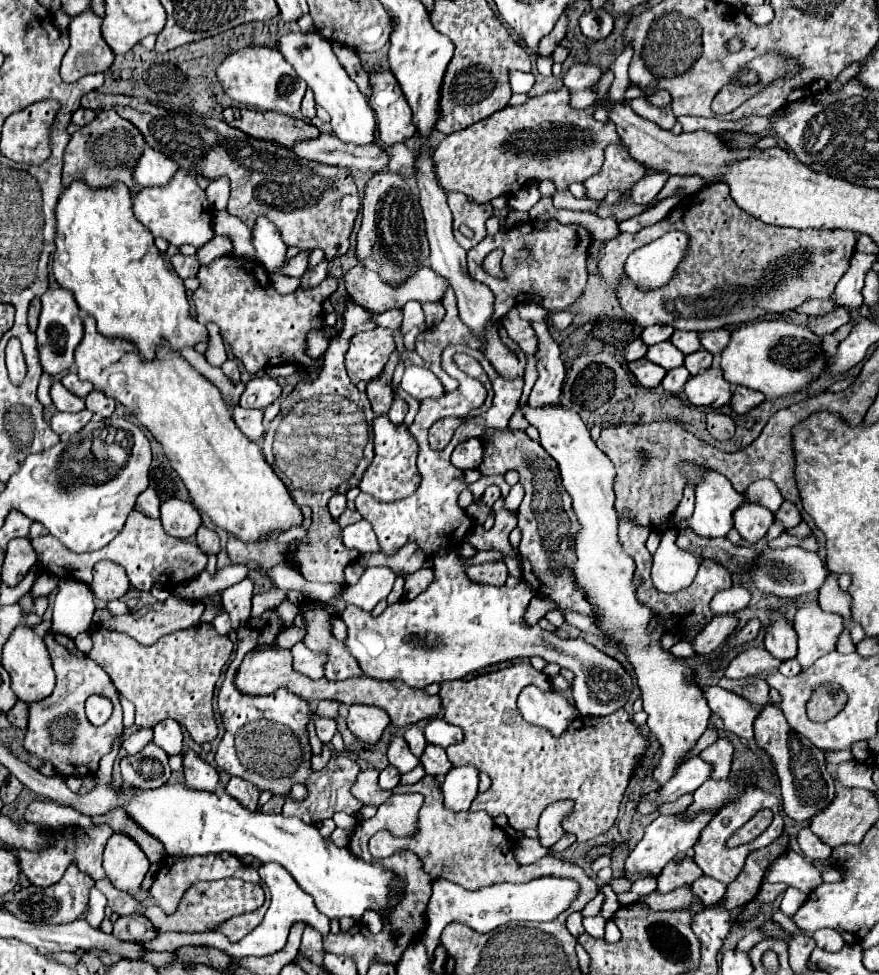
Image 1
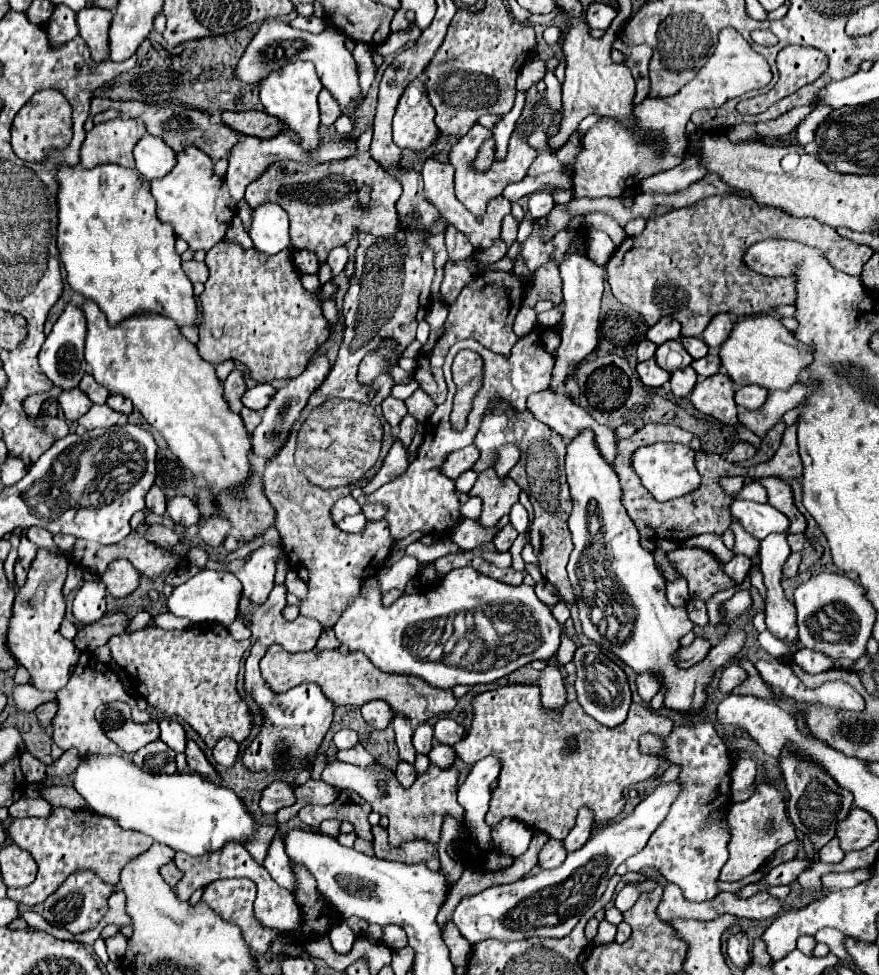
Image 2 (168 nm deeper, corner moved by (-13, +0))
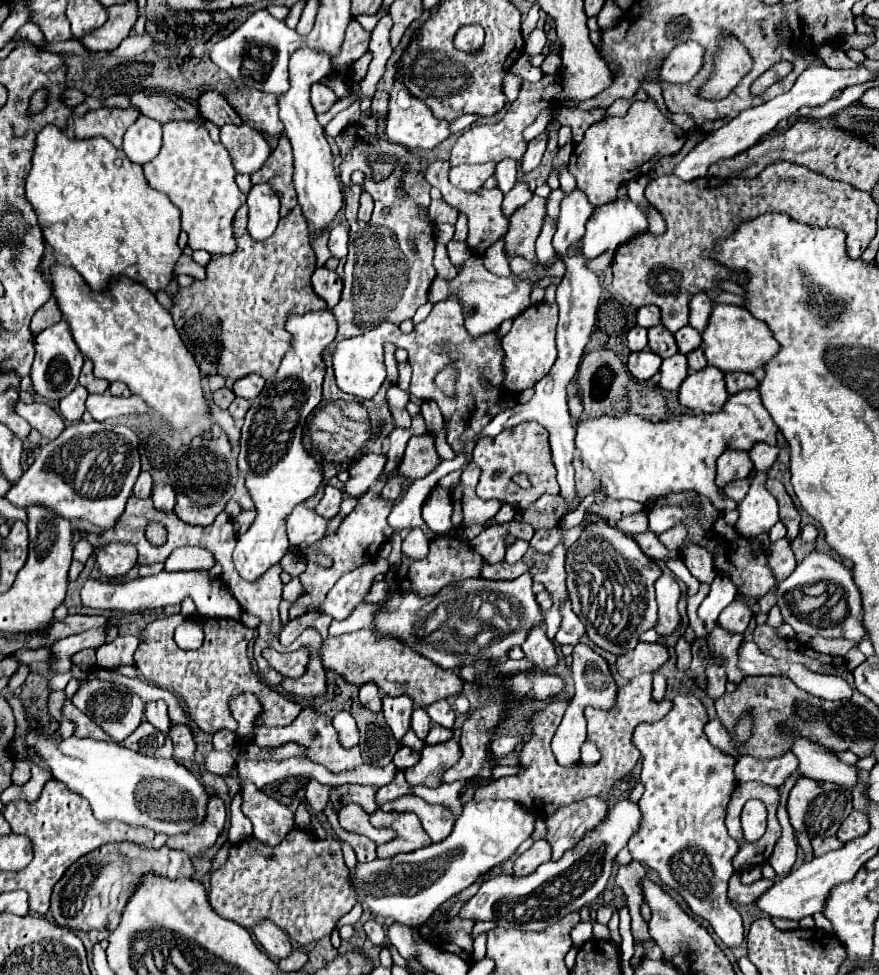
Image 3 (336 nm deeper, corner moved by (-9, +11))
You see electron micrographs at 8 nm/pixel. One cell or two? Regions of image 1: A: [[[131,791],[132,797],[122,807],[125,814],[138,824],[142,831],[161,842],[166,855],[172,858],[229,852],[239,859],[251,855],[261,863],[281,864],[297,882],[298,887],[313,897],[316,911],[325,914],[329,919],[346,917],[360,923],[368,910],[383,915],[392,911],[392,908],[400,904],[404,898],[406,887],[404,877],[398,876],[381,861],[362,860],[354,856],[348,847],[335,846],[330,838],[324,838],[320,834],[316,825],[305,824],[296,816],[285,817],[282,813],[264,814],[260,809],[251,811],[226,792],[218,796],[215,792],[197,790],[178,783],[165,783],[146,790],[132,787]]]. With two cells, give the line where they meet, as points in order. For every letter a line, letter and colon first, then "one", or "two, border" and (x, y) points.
A: one

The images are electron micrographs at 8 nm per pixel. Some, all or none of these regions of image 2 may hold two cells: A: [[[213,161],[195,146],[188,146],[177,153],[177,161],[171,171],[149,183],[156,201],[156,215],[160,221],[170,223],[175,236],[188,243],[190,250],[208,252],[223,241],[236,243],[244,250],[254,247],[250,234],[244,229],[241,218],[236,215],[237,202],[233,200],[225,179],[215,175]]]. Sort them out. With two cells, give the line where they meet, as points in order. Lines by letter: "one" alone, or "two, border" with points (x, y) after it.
A: two, border (235, 213), (225, 230), (222, 240)

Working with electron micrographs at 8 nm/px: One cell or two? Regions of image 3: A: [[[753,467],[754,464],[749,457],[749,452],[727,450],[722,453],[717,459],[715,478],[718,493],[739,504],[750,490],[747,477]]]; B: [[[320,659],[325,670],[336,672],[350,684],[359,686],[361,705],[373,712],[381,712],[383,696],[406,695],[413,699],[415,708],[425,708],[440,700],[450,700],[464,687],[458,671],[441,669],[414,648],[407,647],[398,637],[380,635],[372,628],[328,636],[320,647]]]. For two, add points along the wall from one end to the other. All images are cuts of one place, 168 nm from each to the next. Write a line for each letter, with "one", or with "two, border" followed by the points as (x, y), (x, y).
A: two, border (747, 478), (732, 480), (724, 488), (725, 496)
B: two, border (358, 685), (371, 681), (383, 695)

